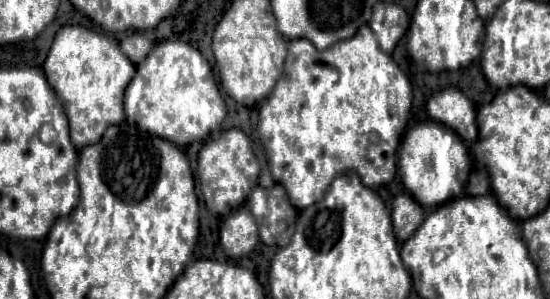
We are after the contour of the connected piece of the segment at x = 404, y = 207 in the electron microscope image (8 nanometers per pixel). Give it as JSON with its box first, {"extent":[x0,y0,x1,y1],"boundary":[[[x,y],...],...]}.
{"extent":[392,195,424,243],"boundary":[[[400,195],[392,203],[392,225],[394,225],[394,235],[402,243],[406,241],[418,225],[424,221],[424,209],[410,197],[410,195]]]}

